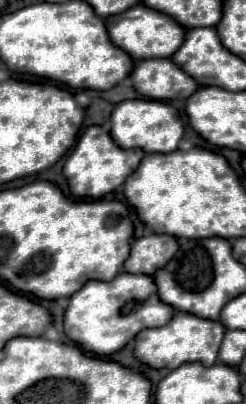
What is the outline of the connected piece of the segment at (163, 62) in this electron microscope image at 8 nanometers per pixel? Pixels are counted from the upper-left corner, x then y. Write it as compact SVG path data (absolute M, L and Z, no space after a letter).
M168 57L138 61L130 77L138 93L158 101L188 99L188 93L196 93L196 89L202 87L196 85L196 81L188 77L188 73L180 73L180 69L176 69L176 65L168 61Z

